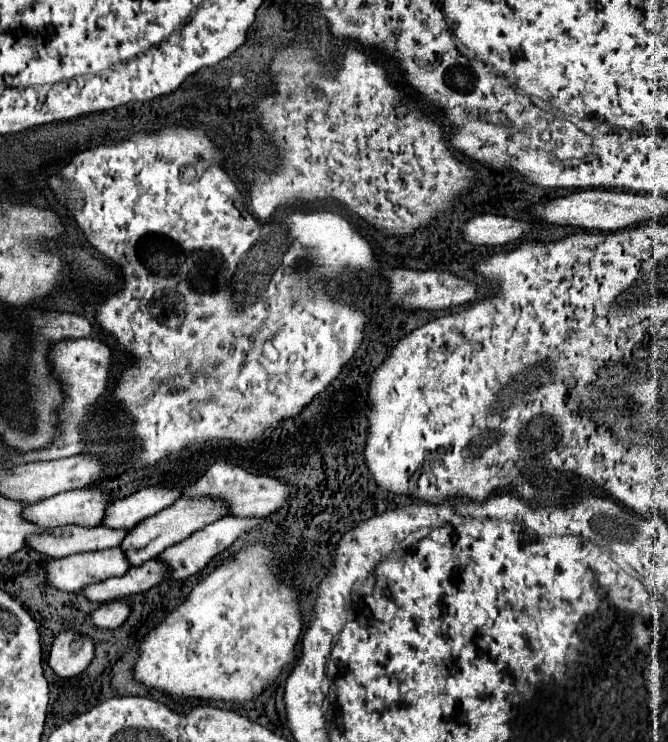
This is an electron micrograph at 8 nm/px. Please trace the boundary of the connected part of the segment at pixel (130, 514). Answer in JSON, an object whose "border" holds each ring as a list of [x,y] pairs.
{"border":[[[144,488],[132,496],[112,502],[106,508],[102,518],[102,526],[116,528],[116,530],[130,530],[134,524],[142,522],[144,518],[160,512],[162,508],[174,504],[182,496],[182,488]]]}

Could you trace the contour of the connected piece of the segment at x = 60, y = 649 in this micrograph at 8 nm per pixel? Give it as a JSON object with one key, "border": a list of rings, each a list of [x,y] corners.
{"border":[[[60,632],[54,638],[48,664],[60,678],[72,678],[84,672],[94,658],[94,642],[88,636]]]}

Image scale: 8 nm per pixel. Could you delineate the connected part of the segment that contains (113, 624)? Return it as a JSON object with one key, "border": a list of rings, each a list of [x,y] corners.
{"border":[[[106,602],[90,614],[90,622],[100,630],[114,630],[128,618],[130,606],[124,602]]]}

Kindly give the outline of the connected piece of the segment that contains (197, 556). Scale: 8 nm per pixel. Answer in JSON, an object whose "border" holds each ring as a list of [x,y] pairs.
{"border":[[[224,516],[224,518],[220,518],[220,520],[216,520],[216,522],[212,522],[212,524],[208,524],[208,526],[204,526],[202,530],[198,530],[198,532],[194,532],[192,536],[188,536],[186,540],[182,540],[182,542],[178,542],[178,544],[172,544],[172,546],[168,546],[158,558],[160,558],[160,562],[168,568],[168,576],[166,576],[166,580],[164,582],[172,582],[172,580],[184,580],[184,578],[188,578],[188,576],[192,576],[192,574],[196,574],[196,572],[200,572],[214,556],[218,556],[220,552],[224,552],[234,540],[238,540],[238,536],[240,534],[244,534],[244,532],[248,532],[248,530],[252,530],[252,528],[256,528],[260,524],[260,520],[254,520],[254,518],[234,518],[234,516]]]}

